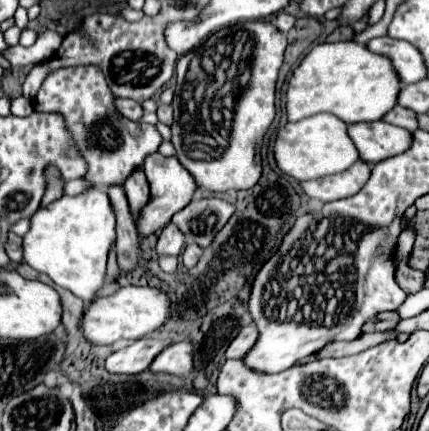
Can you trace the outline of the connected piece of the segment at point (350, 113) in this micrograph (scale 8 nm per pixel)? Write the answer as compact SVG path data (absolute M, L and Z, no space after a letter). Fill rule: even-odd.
M323 42L317 44L293 72L287 88L287 116L291 122L319 112L331 112L347 124L381 120L397 104L401 80L391 60L373 54L359 42Z

